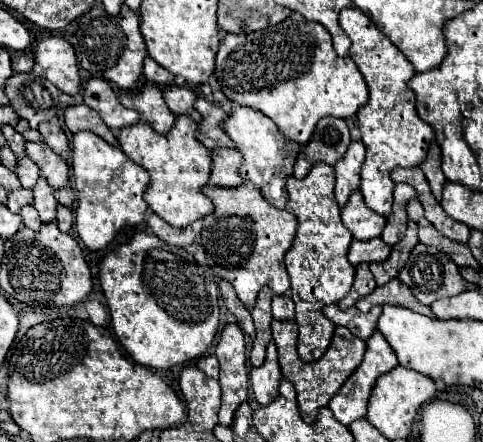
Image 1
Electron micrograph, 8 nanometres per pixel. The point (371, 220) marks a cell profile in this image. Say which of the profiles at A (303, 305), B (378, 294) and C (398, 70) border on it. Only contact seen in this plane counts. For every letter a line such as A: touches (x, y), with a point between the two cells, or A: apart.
A: touches (344, 224)
B: apart
C: touches (368, 206)

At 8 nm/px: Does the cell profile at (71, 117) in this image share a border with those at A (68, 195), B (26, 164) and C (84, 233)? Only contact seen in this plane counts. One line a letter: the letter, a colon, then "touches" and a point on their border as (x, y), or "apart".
A: apart
B: apart
C: touches (97, 135)

